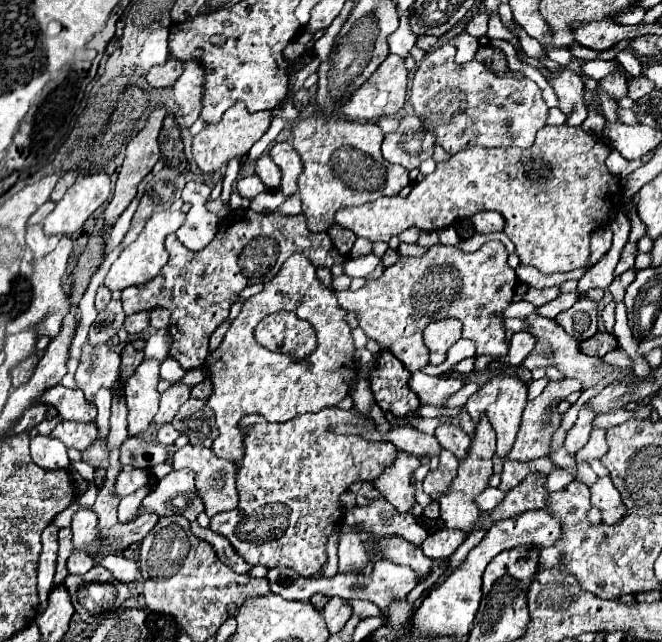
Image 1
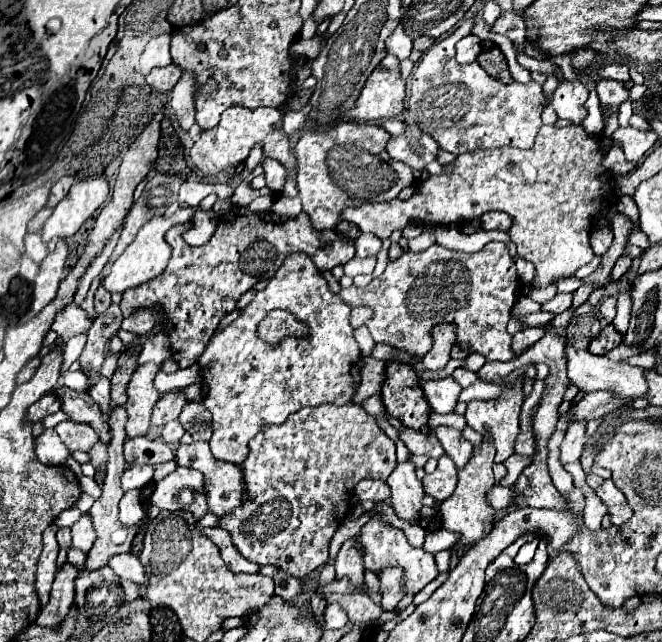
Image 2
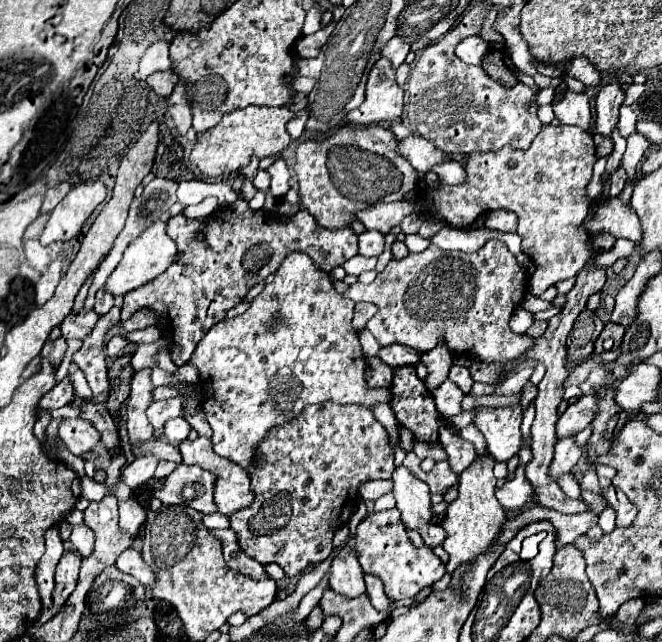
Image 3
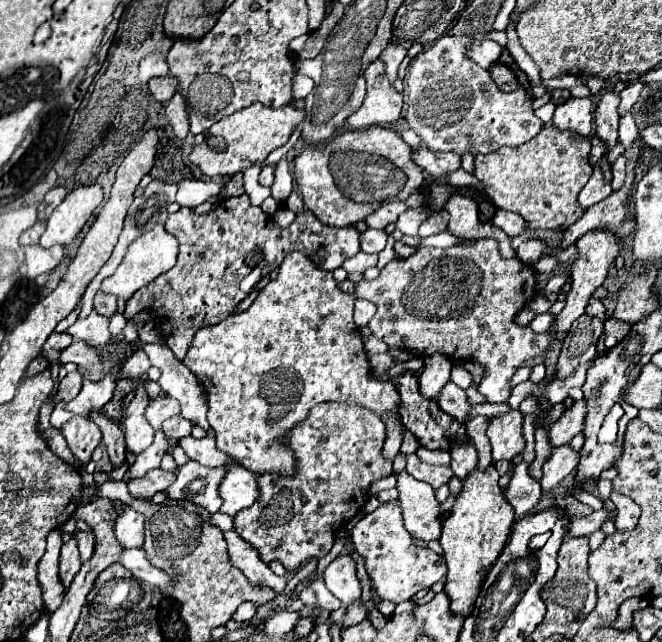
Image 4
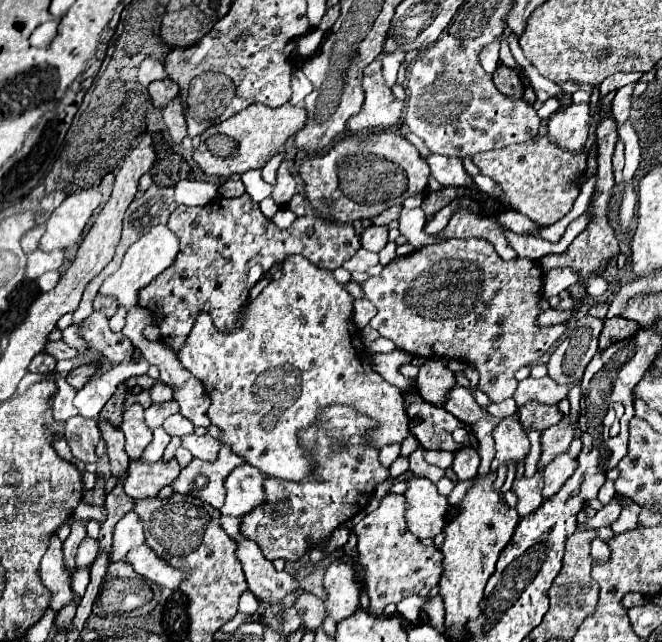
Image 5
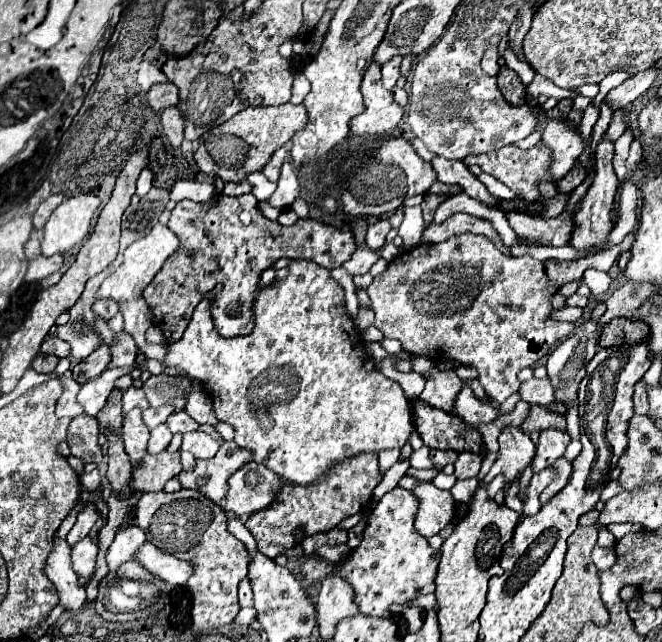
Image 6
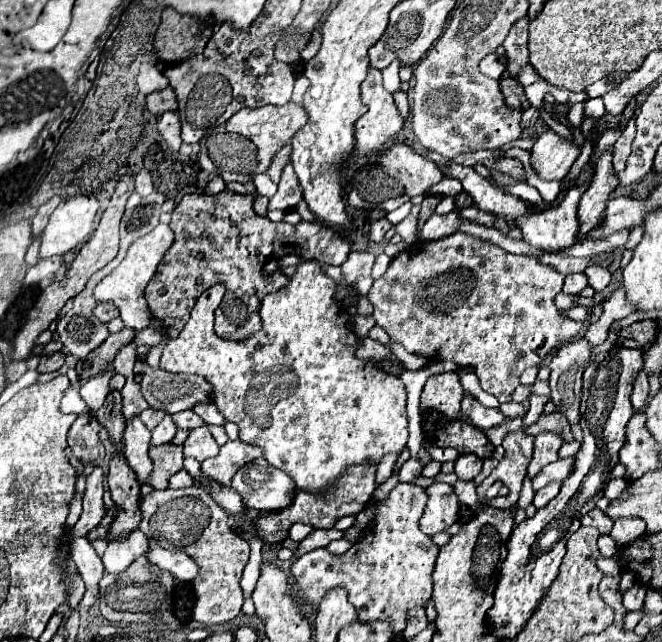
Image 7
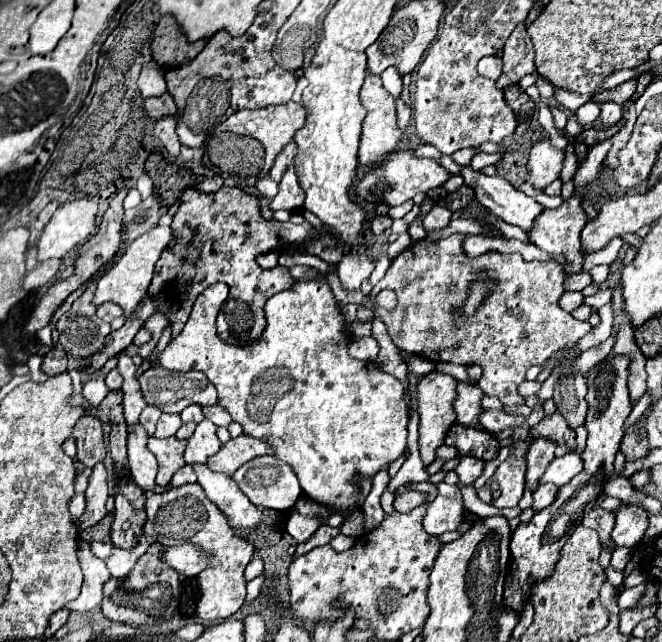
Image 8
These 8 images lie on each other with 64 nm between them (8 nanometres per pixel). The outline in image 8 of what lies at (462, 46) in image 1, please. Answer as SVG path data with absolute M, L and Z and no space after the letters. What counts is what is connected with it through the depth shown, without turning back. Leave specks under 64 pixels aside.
M484 56L478 62L478 74L490 80L496 80L502 74L502 60L500 56Z

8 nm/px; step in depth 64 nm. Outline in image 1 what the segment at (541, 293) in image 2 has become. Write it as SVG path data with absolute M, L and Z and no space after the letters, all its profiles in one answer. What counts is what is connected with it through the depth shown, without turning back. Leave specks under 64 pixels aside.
M558 286L542 288L542 290L538 290L538 288L530 288L530 290L528 290L528 294L526 294L524 298L526 298L528 302L532 302L534 306L542 306L542 304L546 304L546 302L554 300L558 294L560 294L560 288L558 288Z

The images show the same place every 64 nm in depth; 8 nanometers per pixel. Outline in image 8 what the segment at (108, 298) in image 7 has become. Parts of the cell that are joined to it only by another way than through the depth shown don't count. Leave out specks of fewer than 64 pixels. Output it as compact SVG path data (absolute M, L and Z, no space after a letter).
M156 226L154 230L142 234L140 238L136 238L128 250L122 254L122 258L98 280L96 284L96 294L94 294L94 304L100 306L104 302L116 302L124 308L124 316L130 316L134 312L134 308L140 304L140 300L144 298L144 294L148 292L152 274L154 274L154 264L160 258L160 252L168 246L168 242L172 240L172 230L170 226Z

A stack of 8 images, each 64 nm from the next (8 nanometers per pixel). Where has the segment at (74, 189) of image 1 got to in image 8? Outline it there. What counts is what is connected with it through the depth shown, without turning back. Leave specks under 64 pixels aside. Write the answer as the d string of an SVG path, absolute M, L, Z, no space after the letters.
M88 196L58 206L38 242L38 262L64 258L78 244L84 244L94 232L96 212L98 204Z

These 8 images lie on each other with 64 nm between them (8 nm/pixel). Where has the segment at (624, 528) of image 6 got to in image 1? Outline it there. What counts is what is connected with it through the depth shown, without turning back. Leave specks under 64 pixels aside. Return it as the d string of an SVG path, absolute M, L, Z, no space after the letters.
M608 476L598 478L598 482L590 488L590 492L592 492L592 504L602 510L604 524L618 524L626 516L626 506L622 504L618 490Z

